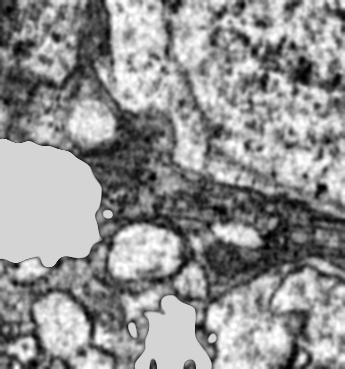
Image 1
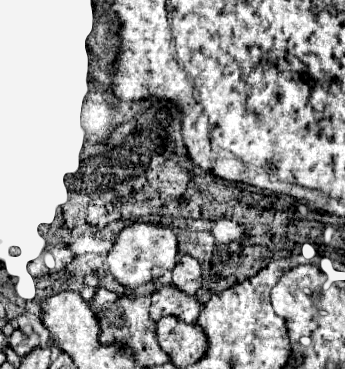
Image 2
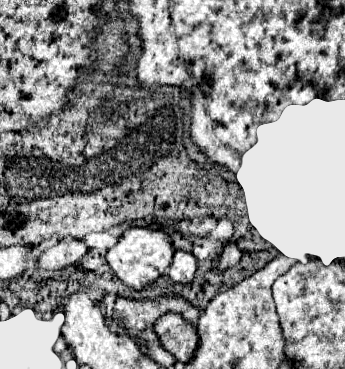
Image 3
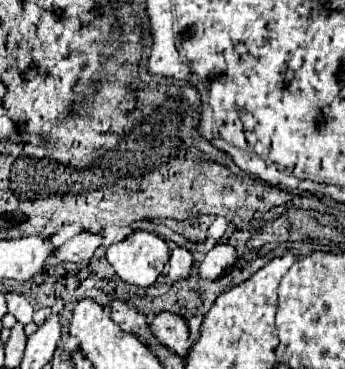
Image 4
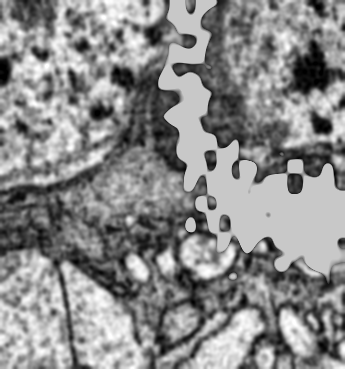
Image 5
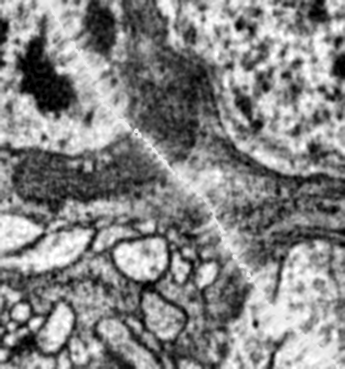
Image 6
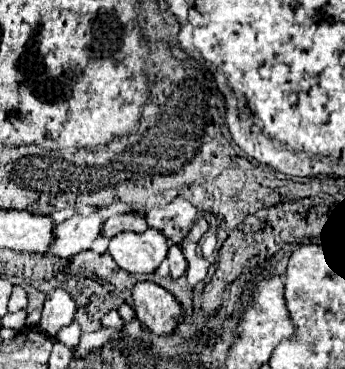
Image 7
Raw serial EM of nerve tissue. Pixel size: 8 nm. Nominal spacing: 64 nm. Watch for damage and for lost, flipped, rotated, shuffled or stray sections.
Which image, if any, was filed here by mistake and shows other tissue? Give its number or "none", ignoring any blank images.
none

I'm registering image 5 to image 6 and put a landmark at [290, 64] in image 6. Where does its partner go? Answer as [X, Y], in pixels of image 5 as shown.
[50, 69]

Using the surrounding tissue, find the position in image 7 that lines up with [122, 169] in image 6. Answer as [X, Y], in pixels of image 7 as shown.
[118, 164]

